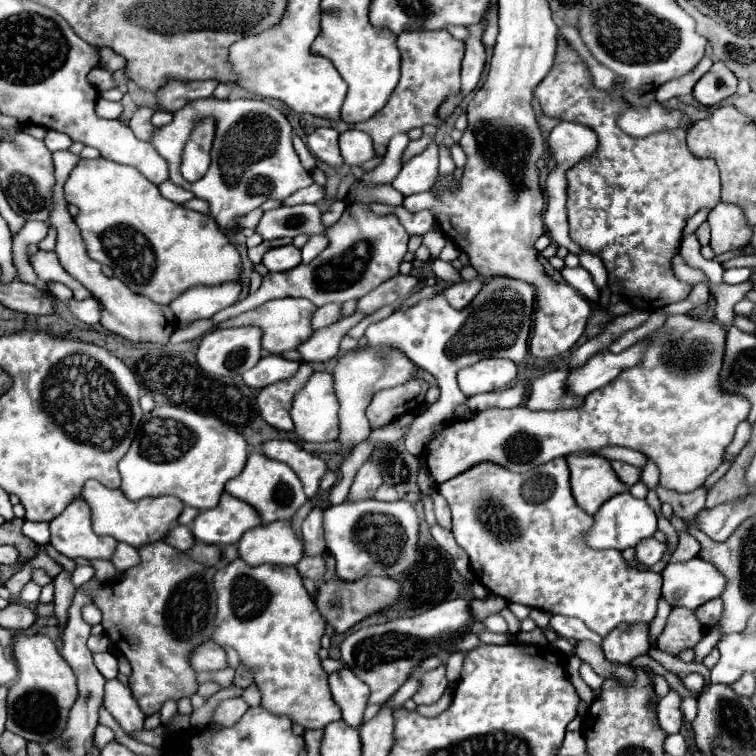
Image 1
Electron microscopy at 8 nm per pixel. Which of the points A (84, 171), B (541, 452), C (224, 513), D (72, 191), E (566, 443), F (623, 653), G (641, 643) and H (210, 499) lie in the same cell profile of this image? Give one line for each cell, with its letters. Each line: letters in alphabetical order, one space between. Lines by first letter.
A D
B E
C
F G
H

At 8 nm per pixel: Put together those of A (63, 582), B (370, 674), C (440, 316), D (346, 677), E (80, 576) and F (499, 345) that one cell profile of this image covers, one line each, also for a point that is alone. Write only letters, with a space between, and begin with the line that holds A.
A
B
C F
D
E

